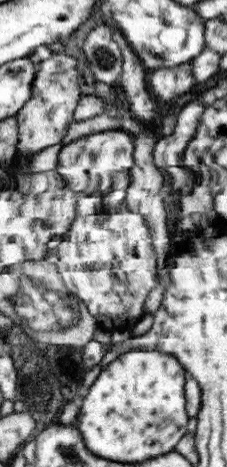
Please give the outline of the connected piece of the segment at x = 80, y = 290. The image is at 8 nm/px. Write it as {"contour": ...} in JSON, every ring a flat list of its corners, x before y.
{"contour":[[125,202,110,210,100,206,94,212,83,213,76,218,74,227,64,235,54,254,55,258,58,257,56,264,67,291,86,302,89,313,97,319,102,329,110,332,133,330,148,314,145,303,159,282,156,274,158,257,146,218,141,213,130,211]]}

